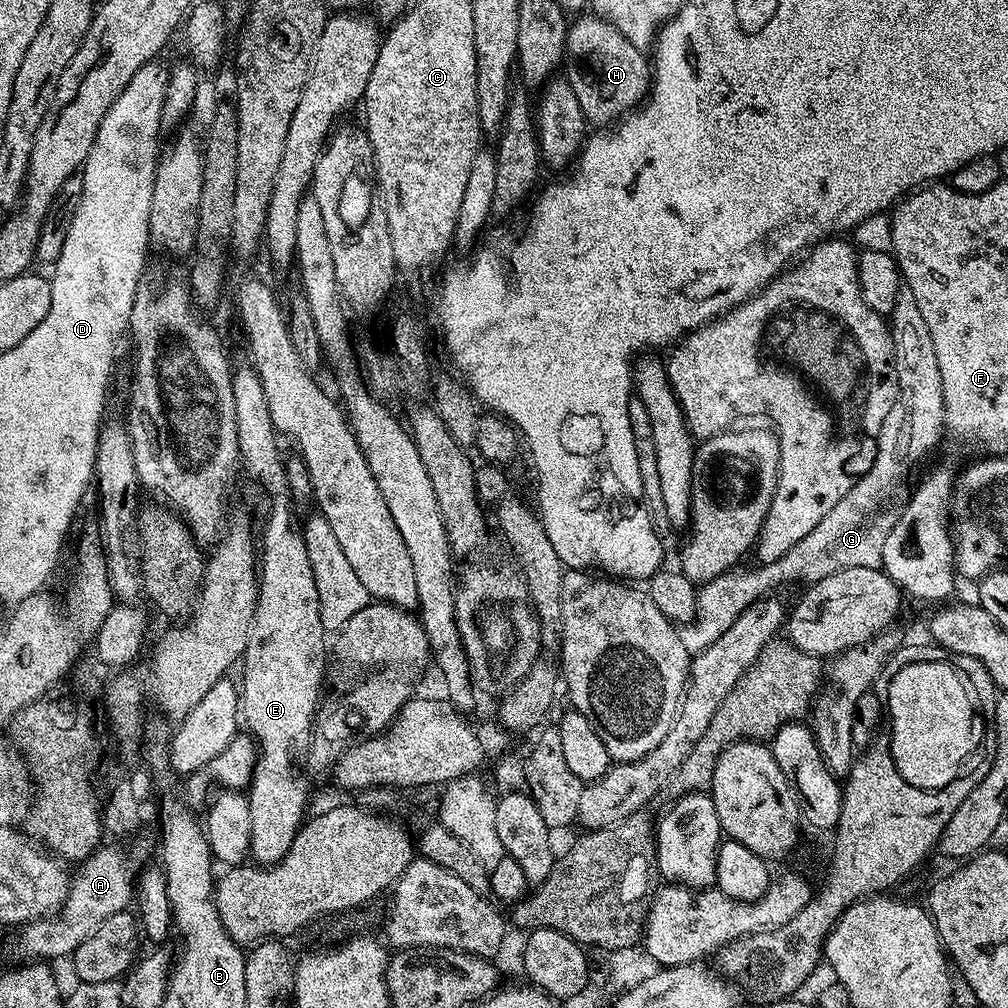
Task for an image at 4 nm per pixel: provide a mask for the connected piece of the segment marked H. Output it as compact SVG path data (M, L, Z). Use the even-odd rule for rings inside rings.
M580 14L568 26L568 37L564 43L567 56L566 79L574 90L574 98L578 98L578 106L582 106L585 121L592 126L608 126L619 121L625 114L633 111L647 97L652 83L650 60L638 46L617 30L610 21L595 14Z

